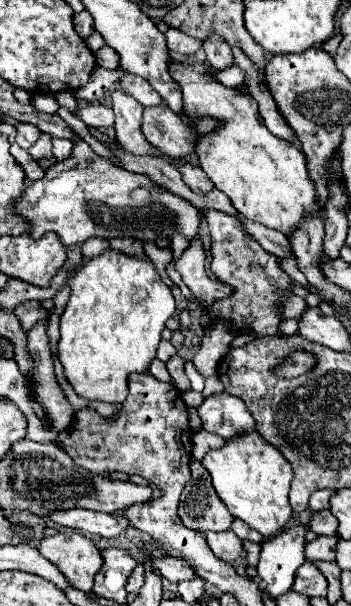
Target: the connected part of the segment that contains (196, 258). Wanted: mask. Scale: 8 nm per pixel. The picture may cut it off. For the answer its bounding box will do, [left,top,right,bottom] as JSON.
[177,240,233,306]

